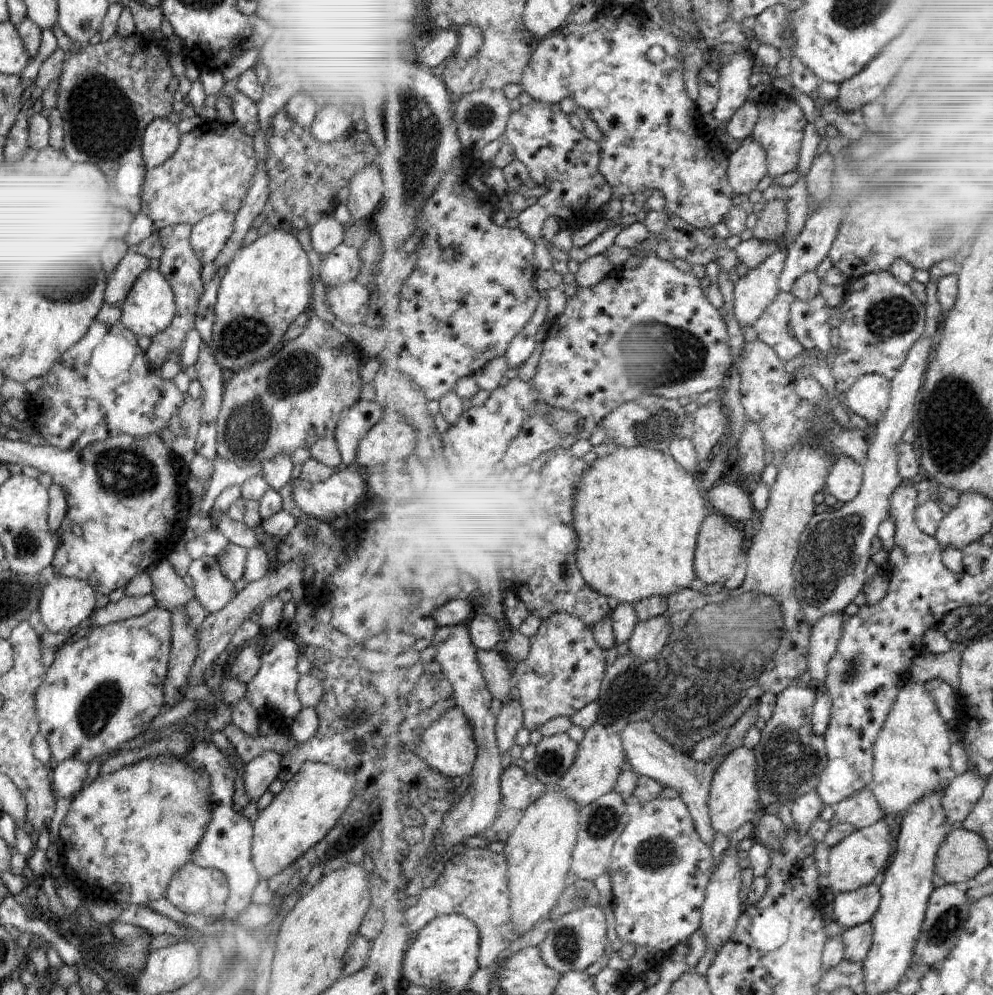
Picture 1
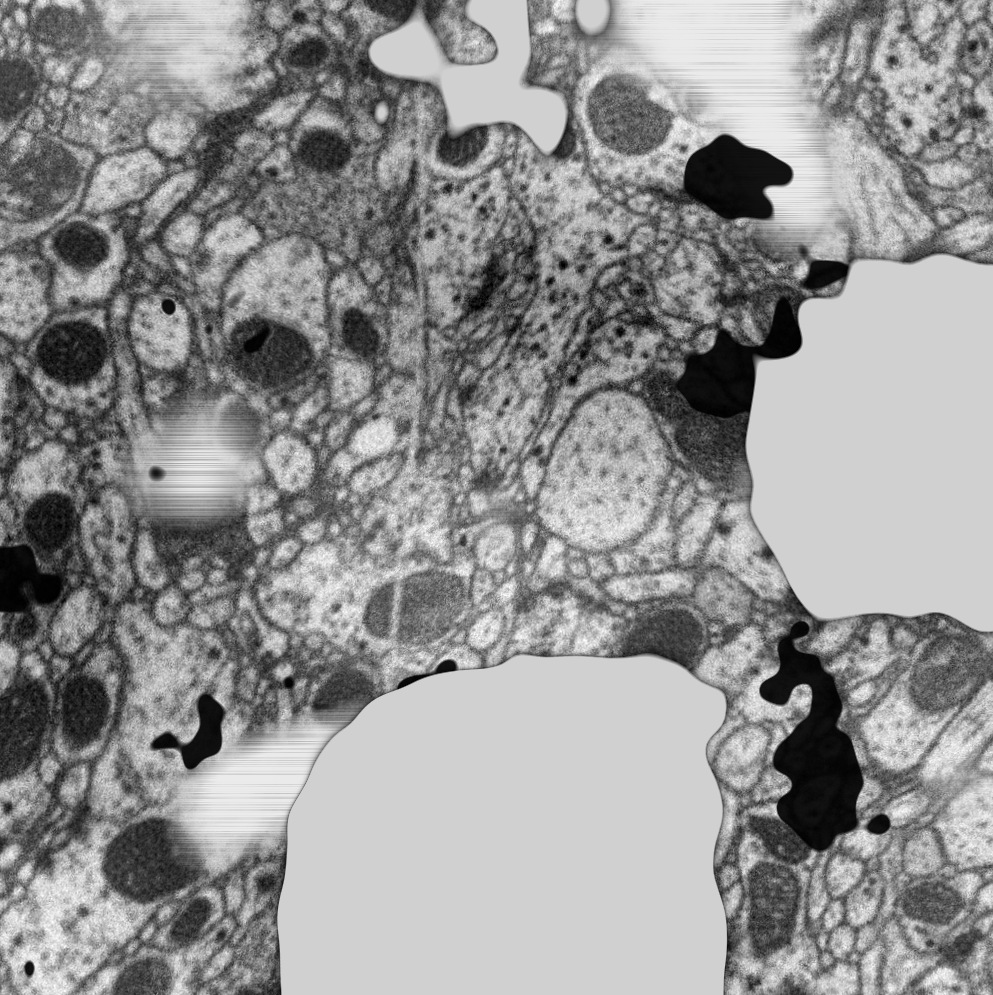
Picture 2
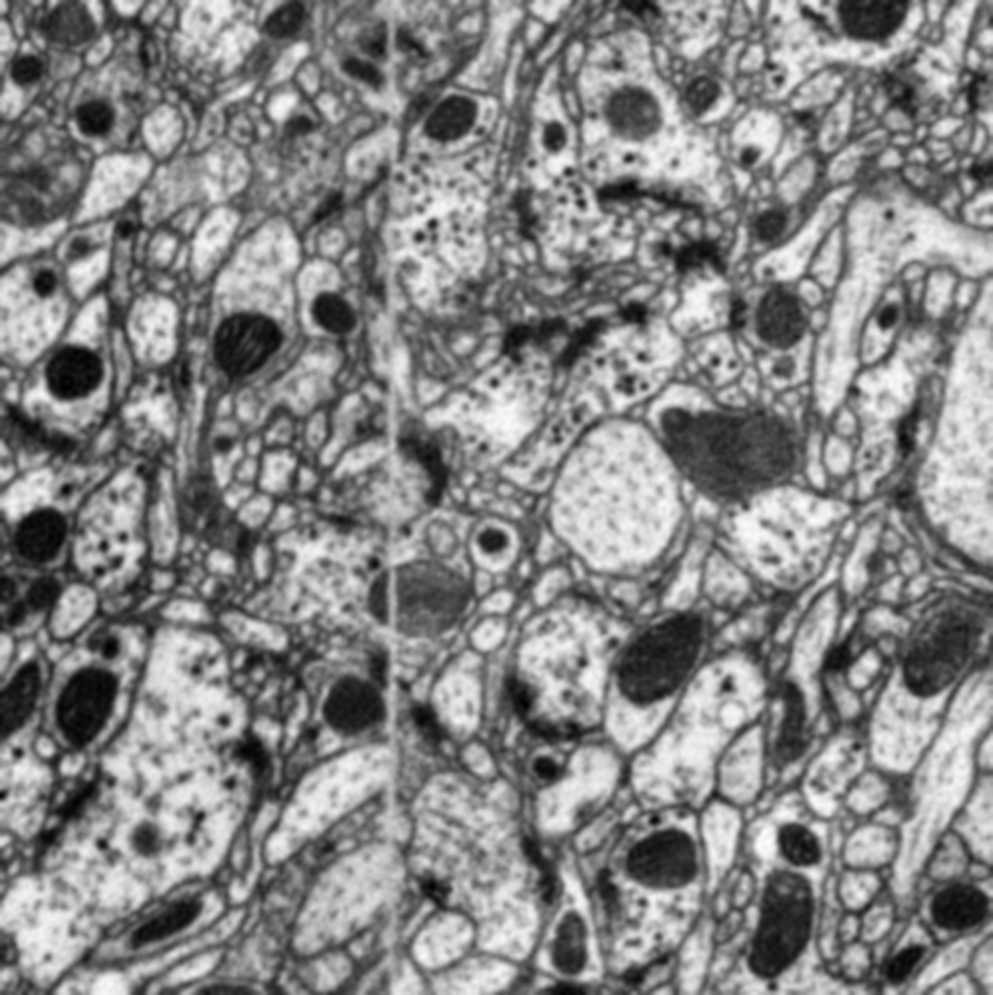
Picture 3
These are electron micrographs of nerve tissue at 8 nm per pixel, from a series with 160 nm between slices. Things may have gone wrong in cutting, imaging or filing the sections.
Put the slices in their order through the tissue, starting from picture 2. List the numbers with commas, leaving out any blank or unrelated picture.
2, 3, 1

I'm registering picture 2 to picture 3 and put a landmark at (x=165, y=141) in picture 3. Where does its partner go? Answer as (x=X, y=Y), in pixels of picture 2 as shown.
(x=169, y=149)

